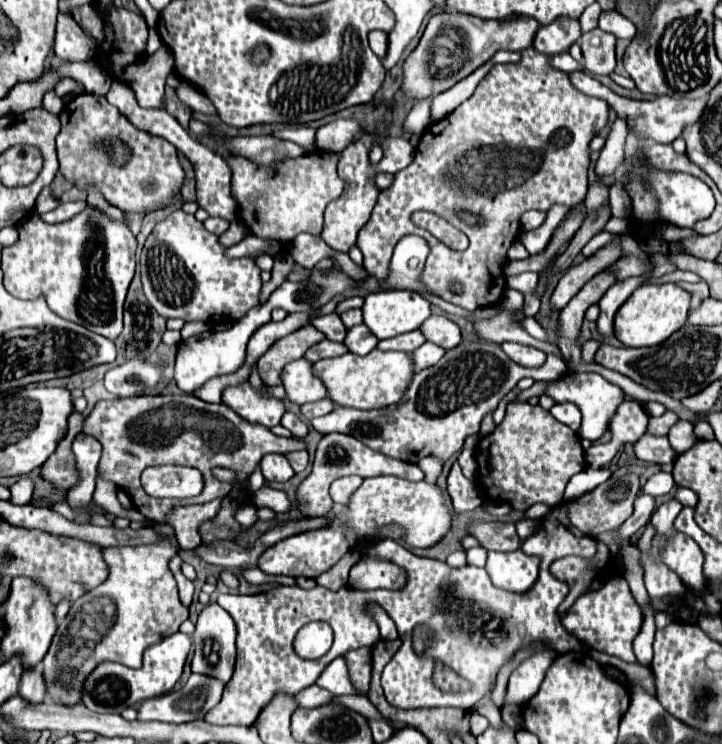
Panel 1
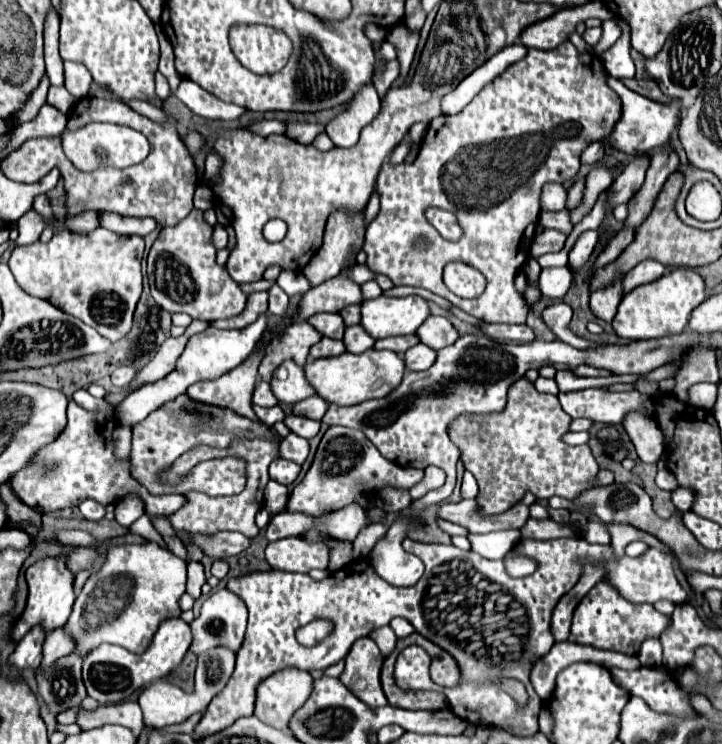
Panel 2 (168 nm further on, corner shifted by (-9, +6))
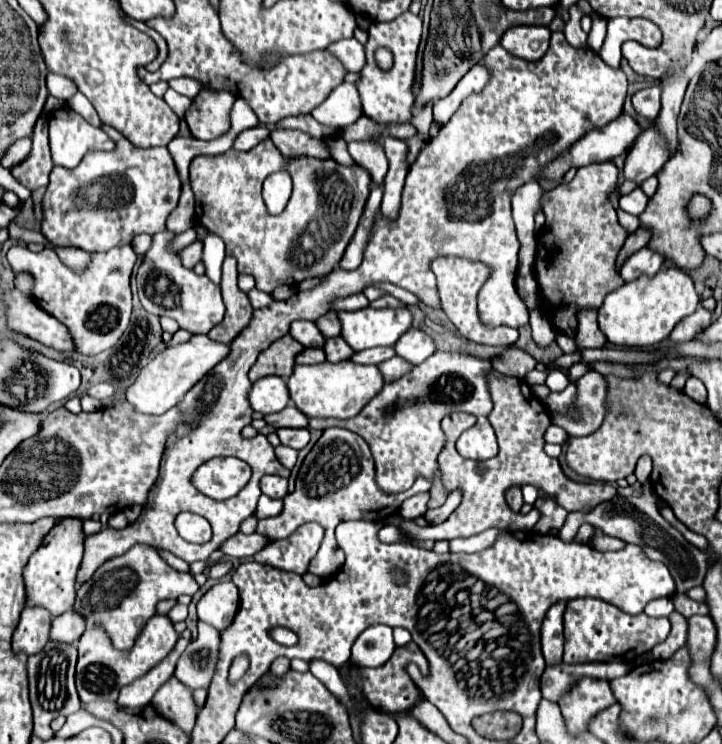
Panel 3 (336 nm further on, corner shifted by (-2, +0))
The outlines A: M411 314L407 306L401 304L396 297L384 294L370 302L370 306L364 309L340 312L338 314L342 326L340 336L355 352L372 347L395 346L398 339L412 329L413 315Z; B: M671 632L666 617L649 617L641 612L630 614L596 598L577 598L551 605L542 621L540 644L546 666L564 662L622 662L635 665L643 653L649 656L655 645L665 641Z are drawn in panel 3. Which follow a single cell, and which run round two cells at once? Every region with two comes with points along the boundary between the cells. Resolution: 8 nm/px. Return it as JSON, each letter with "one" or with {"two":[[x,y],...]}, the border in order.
{"A":{"two":[[402,305],[395,307],[370,306]]},"B":{"two":[[568,600],[562,615],[562,661]]}}

